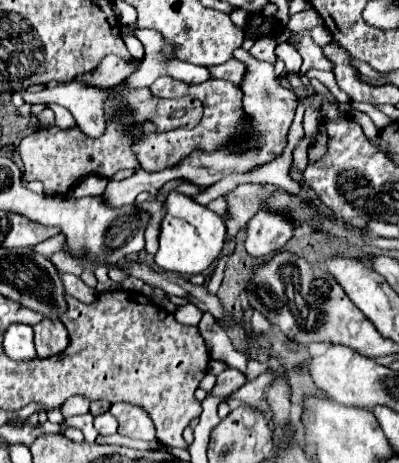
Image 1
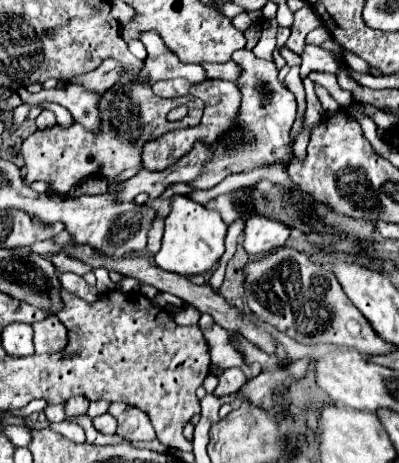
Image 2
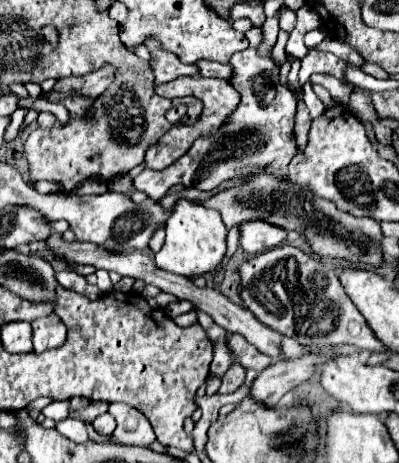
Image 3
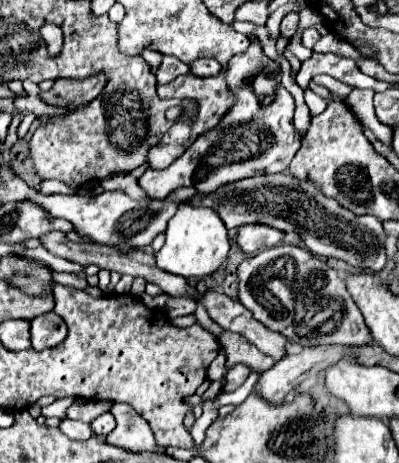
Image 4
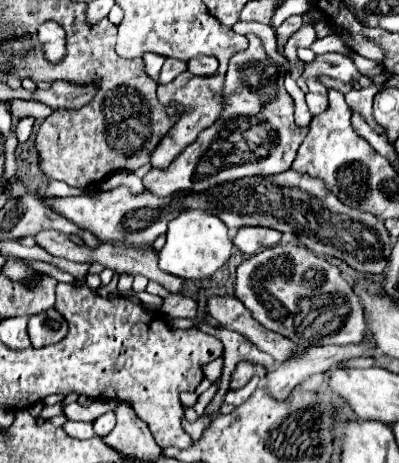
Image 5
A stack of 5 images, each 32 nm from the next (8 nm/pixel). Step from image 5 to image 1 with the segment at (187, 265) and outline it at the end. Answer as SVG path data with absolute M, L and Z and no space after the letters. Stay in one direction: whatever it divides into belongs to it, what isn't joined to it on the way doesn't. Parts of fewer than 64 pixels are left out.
M172 190L166 200L166 218L162 222L160 250L156 254L156 264L168 272L202 274L222 254L224 238L226 238L226 224L222 216L208 210L206 206L200 206L190 196Z

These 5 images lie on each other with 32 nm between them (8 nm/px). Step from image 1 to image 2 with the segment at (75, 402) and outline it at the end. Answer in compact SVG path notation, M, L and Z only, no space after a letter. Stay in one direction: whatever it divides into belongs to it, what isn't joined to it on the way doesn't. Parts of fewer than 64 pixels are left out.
M74 396L65 403L65 412L67 417L76 415L77 413L85 413L88 409L90 401L83 396Z

